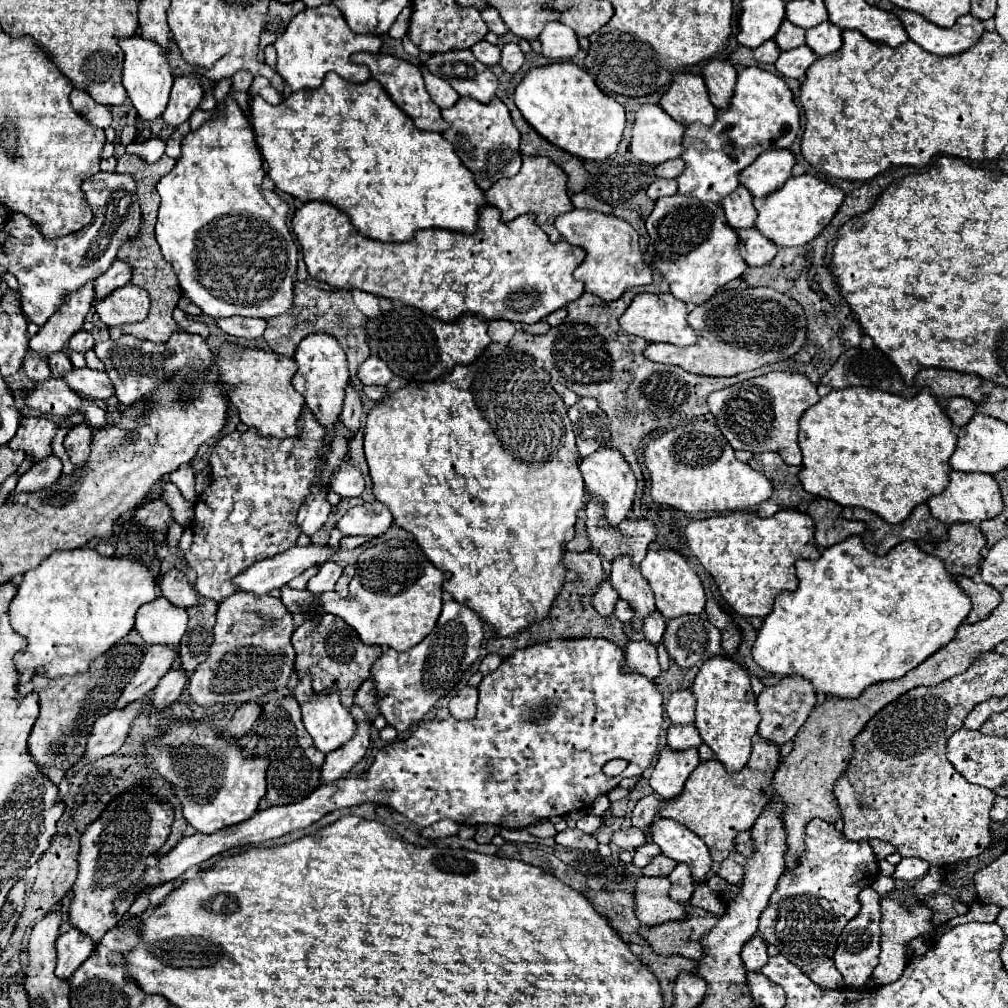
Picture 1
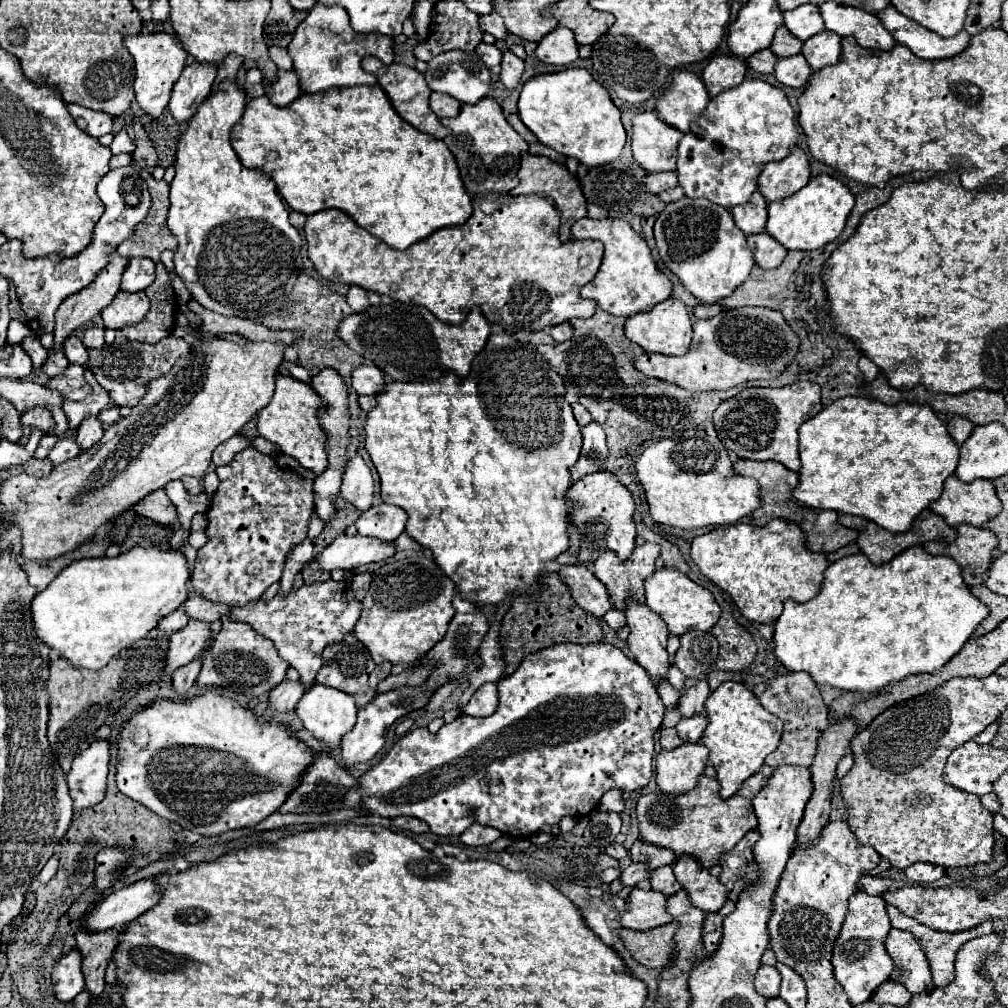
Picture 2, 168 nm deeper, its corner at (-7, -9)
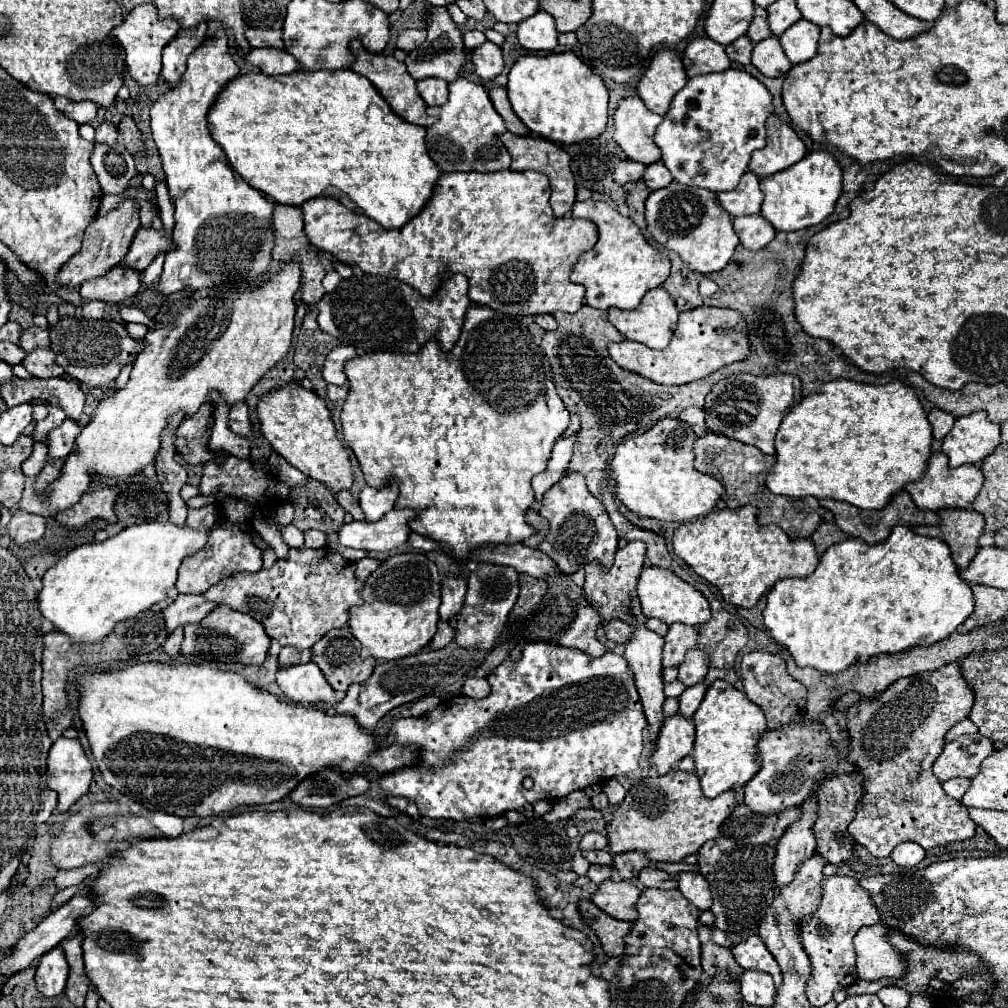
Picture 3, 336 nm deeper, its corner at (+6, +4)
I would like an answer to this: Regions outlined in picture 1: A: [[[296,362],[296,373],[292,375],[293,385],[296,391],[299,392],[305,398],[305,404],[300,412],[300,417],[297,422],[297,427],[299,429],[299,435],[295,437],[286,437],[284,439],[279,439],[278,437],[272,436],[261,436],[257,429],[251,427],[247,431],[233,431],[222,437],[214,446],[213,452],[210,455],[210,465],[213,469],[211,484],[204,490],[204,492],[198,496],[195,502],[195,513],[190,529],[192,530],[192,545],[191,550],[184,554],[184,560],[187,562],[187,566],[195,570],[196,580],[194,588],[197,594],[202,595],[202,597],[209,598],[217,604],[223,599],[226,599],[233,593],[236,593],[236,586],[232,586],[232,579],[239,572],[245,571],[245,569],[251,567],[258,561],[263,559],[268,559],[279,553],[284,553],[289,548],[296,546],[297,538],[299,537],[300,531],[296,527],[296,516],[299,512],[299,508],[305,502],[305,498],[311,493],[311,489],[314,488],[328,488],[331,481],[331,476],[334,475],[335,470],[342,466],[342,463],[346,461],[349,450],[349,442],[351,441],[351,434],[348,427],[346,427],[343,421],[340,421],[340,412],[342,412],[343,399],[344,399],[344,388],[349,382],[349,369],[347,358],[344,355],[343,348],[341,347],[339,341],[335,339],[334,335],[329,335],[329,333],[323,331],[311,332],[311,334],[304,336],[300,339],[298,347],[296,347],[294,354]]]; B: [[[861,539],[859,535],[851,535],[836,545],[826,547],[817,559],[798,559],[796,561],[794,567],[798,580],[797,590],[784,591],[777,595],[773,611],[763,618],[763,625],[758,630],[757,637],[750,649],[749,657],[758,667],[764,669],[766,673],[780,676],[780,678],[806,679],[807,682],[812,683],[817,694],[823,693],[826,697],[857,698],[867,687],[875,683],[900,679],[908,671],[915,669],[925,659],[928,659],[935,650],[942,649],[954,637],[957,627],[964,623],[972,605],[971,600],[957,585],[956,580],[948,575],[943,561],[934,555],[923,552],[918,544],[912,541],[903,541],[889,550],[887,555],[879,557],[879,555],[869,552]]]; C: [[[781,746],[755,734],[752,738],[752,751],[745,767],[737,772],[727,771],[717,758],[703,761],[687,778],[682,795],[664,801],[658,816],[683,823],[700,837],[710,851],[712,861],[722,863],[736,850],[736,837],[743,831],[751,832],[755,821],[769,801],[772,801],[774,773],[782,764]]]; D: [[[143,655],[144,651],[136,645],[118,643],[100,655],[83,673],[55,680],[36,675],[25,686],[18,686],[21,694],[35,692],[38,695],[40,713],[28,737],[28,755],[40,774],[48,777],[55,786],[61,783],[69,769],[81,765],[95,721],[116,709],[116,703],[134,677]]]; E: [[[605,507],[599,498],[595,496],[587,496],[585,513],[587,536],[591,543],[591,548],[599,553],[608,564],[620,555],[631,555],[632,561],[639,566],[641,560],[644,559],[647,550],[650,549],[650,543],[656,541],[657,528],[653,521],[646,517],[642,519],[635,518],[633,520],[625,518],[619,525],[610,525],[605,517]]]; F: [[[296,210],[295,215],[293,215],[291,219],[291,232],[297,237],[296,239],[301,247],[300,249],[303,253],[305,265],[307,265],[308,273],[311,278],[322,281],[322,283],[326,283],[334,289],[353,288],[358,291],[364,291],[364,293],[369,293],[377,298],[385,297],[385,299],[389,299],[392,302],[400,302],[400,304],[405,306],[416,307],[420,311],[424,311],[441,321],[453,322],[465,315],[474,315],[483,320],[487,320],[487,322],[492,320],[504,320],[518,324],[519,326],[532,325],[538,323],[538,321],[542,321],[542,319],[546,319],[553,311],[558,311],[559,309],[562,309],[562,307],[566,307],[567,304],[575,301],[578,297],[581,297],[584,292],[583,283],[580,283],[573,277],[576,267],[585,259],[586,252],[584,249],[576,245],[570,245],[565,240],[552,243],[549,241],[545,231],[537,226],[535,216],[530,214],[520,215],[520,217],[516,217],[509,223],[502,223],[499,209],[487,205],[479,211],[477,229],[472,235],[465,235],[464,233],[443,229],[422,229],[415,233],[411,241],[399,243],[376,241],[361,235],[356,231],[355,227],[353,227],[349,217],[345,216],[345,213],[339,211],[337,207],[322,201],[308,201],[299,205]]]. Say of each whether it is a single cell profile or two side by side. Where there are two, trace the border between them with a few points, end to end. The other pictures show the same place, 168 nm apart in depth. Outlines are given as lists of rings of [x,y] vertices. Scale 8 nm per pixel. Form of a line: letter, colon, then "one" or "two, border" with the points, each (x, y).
A: two, border (305, 404), (325, 428), (324, 438), (326, 440), (329, 439), (339, 419)
B: one
C: one
D: one
E: one
F: one

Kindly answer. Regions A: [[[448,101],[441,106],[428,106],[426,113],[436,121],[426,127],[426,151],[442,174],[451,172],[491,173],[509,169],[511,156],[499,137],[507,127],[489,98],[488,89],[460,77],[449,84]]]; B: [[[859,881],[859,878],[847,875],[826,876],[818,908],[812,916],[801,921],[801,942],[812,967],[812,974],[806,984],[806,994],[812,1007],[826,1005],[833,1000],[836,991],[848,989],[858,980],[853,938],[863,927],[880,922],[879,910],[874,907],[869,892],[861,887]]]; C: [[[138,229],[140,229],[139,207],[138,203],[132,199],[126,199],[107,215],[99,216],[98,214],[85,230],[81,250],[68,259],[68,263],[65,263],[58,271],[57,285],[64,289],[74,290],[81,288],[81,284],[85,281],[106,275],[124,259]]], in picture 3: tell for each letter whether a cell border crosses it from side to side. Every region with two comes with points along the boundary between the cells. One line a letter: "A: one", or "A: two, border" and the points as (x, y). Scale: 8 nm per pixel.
A: one
B: one
C: one

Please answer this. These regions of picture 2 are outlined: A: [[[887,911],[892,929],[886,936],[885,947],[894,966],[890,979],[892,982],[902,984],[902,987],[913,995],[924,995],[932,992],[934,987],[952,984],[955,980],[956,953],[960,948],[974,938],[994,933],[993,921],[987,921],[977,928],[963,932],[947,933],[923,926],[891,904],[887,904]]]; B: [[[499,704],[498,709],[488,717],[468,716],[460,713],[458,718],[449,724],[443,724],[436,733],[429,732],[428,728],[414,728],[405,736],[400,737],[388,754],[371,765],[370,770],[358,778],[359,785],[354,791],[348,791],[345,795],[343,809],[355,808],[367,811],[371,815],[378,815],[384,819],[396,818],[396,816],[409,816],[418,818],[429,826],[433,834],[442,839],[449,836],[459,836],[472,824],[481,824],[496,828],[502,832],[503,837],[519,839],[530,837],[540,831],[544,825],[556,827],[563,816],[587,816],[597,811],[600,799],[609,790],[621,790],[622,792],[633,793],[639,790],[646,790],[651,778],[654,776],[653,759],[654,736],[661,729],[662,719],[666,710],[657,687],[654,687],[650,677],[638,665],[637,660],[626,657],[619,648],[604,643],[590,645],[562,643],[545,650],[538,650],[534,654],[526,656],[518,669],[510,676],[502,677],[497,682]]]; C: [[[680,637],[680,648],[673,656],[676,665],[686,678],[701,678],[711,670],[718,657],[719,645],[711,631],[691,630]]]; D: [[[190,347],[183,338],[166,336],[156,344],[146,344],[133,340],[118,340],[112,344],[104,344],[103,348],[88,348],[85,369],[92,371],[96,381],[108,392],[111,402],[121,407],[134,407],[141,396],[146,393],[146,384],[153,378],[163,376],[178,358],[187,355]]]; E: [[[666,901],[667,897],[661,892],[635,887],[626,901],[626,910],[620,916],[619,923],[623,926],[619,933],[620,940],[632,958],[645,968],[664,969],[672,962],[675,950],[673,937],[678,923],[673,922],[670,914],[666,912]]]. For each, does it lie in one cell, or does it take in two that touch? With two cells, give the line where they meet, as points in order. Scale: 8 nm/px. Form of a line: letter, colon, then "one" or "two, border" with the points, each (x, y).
A: two, border (892, 928), (907, 930), (923, 949), (935, 986)
B: one
C: one
D: one
E: two, border (672, 921), (647, 930), (622, 927)

